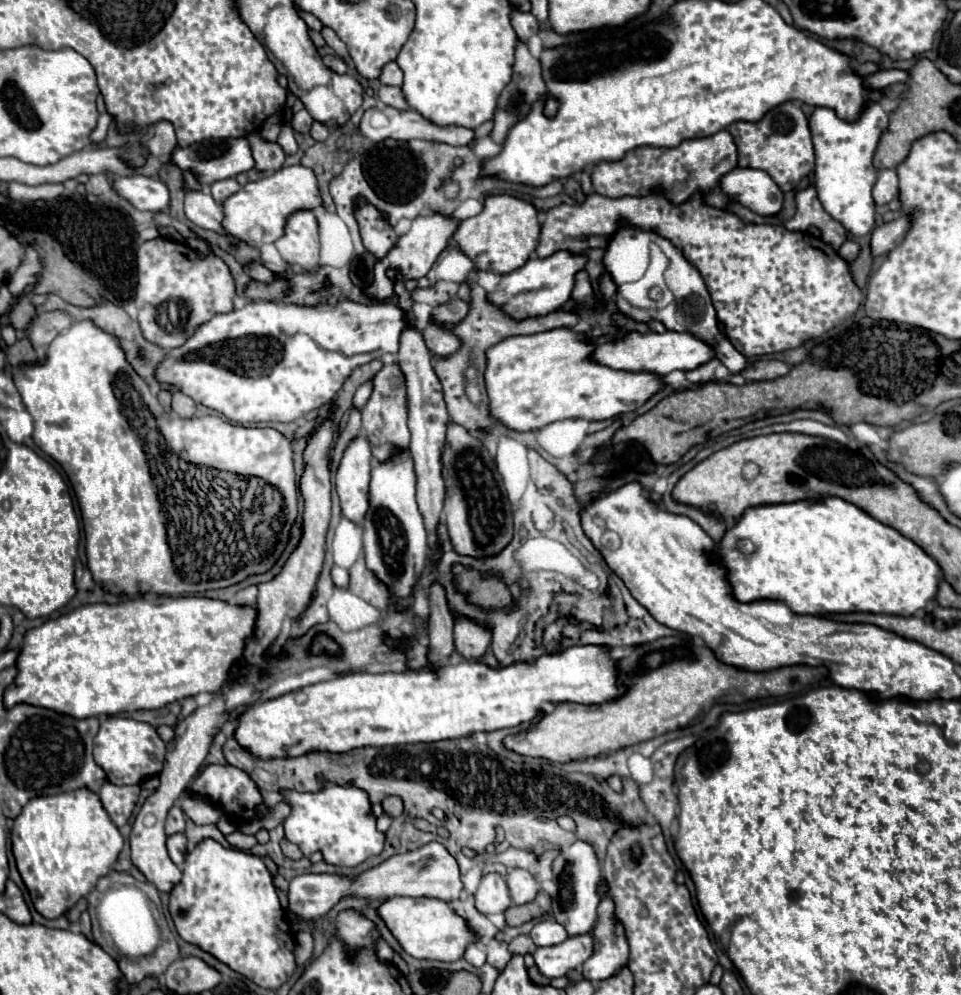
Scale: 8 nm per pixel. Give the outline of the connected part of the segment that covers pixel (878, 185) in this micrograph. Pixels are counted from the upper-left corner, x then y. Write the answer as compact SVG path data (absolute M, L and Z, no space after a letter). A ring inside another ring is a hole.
M879 170L879 178L873 186L873 198L875 204L889 204L895 194L899 192L899 180L897 180L897 172L895 170ZM891 174L891 176L887 176Z

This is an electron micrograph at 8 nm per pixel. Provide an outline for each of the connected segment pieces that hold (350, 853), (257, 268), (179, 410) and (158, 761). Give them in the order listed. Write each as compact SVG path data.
M321 780L317 792L281 790L283 802L291 806L291 814L283 822L285 838L301 848L305 856L313 852L323 854L323 862L333 866L355 868L369 856L379 856L385 848L385 832L377 830L377 818L371 812L369 794L351 782L341 786Z
M249 260L249 270L247 270L247 274L249 274L251 278L255 278L255 280L261 280L261 282L269 282L269 280L273 278L271 270L267 270L259 260Z
M175 392L173 394L173 412L181 418L191 418L195 414L195 402L185 396L183 392Z
M101 718L101 728L95 736L95 762L105 770L107 780L121 786L121 784L141 784L149 776L157 776L163 770L165 762L165 742L159 738L157 728L139 722L133 718Z

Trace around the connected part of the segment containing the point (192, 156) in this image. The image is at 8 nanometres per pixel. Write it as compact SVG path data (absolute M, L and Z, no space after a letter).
M221 138L221 140L203 140L197 142L197 146L187 146L187 148L177 148L171 156L171 160L179 166L179 168L189 168L195 172L195 176L199 178L199 182L203 186L209 186L217 180L225 180L225 178L233 178L241 172L247 172L255 166L253 162L253 154L251 154L251 146L245 138Z

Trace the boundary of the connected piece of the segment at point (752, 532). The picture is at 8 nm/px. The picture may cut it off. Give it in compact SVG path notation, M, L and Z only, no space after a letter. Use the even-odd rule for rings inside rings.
M841 498L753 506L745 510L741 520L731 530L727 530L719 548L721 550L717 552L729 570L729 580L737 600L783 600L797 614L875 612L915 616L931 598L935 598L939 586L939 564L923 548L895 528L881 524L855 504ZM741 538L751 540L757 546L757 554L741 554L741 550L737 550L737 542L741 542Z

